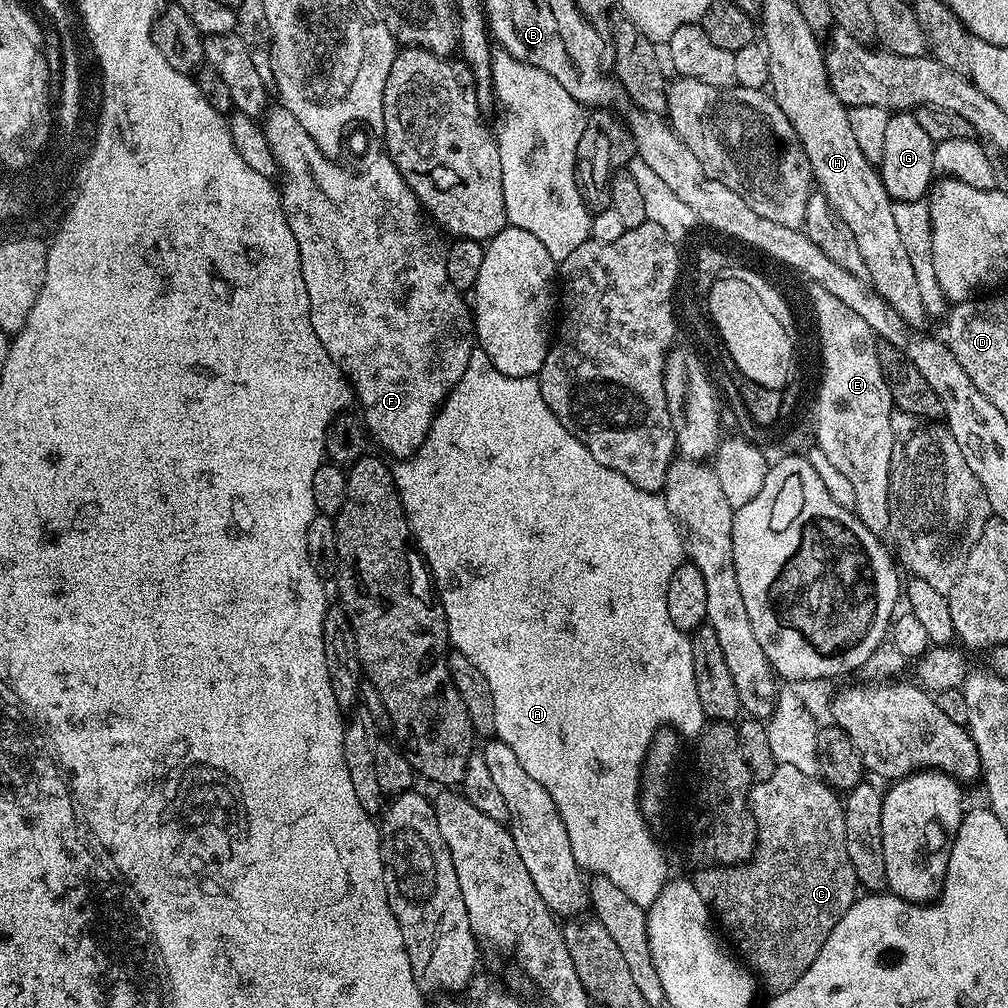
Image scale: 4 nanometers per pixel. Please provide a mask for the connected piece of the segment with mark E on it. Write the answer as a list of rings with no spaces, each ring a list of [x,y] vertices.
[[[816,286],[812,291],[815,297],[816,308],[820,312],[820,324],[824,328],[824,348],[827,356],[827,380],[816,395],[816,440],[815,447],[830,458],[835,468],[850,482],[854,489],[854,502],[851,507],[856,517],[866,526],[866,530],[877,534],[887,533],[890,526],[890,498],[888,487],[890,486],[890,454],[892,453],[892,427],[890,418],[894,411],[894,405],[890,398],[890,390],[886,386],[886,378],[882,378],[882,366],[878,366],[877,337],[866,321],[850,306],[845,306],[830,294],[830,290],[822,290],[822,286]]]

